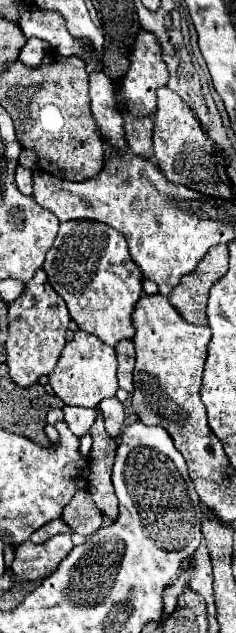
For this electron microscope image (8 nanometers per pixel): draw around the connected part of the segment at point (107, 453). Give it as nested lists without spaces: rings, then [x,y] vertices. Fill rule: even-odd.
[[[99,413],[99,421],[91,427],[93,447],[91,447],[91,487],[89,493],[103,515],[111,521],[117,519],[117,497],[111,483],[111,469],[115,459],[117,443],[103,429],[103,415]]]

